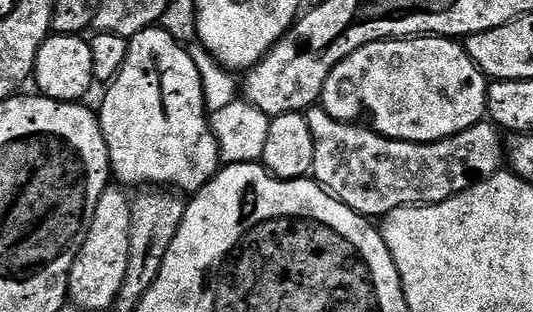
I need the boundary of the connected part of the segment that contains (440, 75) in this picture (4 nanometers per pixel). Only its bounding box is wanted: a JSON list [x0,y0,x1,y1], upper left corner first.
[321,35,489,143]

